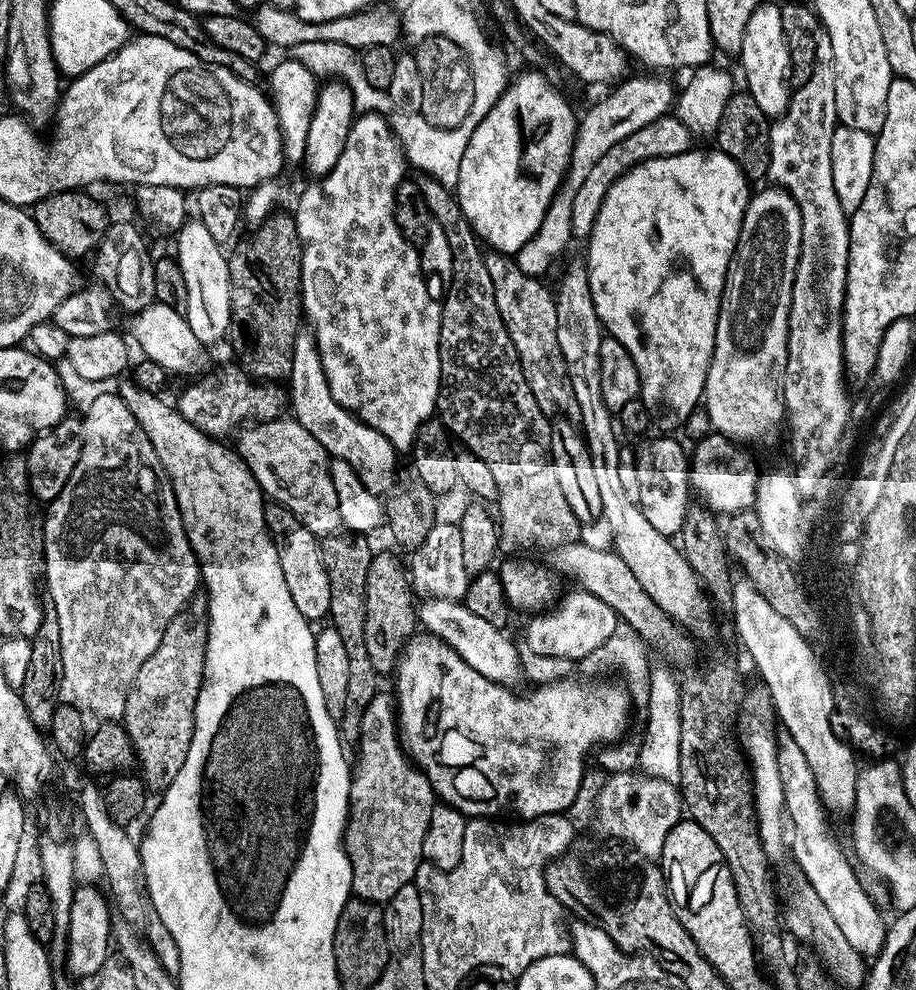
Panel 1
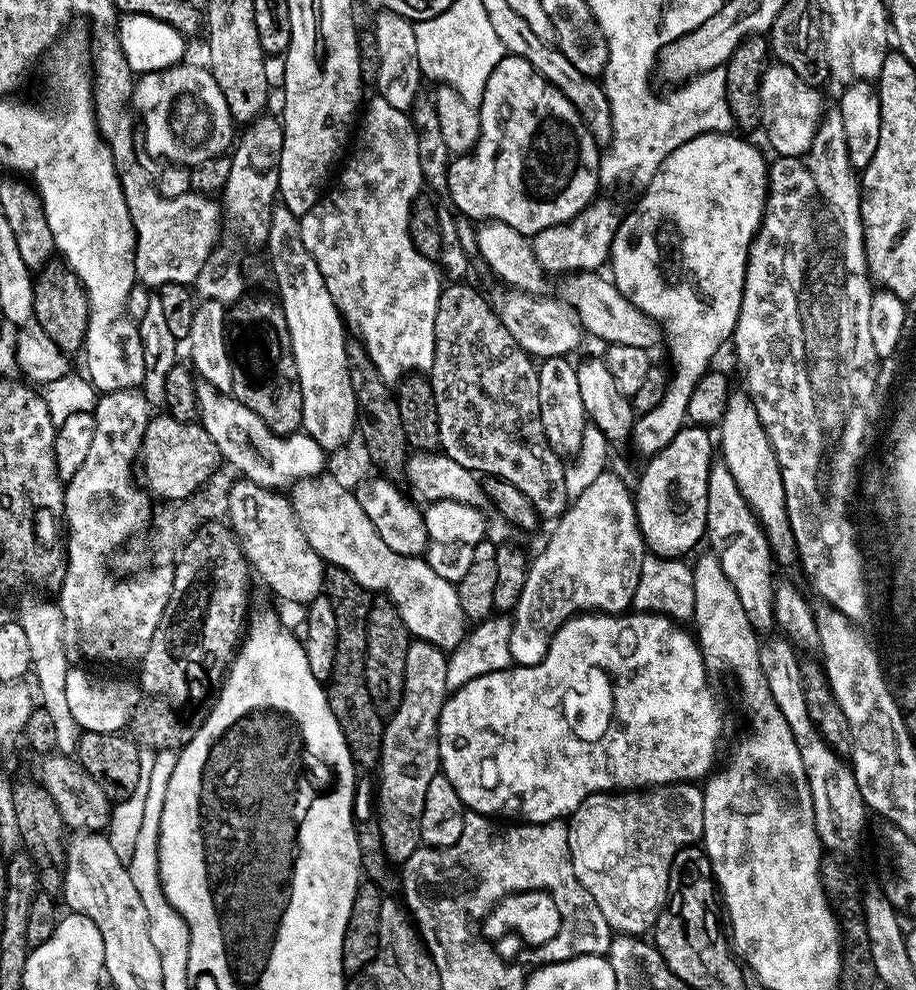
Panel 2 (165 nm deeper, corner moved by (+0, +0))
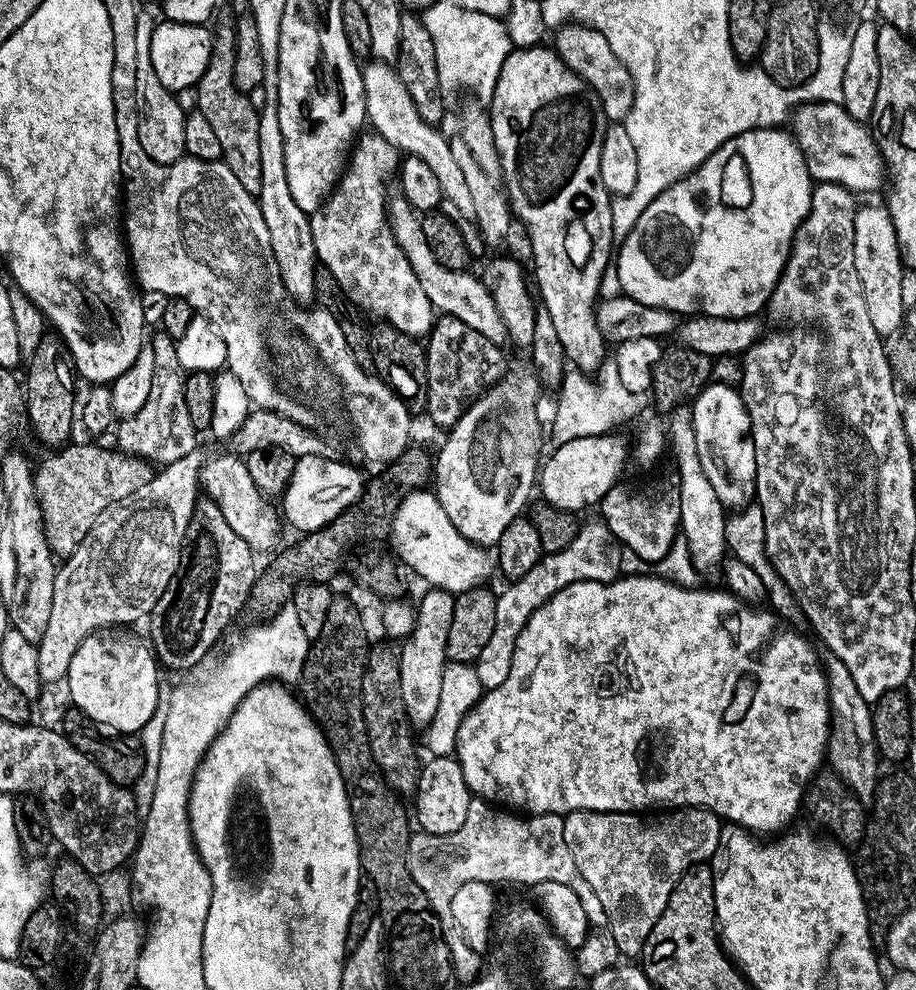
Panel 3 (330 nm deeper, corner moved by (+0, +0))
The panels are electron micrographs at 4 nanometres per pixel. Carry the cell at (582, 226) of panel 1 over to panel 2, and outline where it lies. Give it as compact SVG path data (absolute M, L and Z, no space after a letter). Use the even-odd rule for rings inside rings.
M603 198L593 200L565 224L550 226L536 233L534 251L538 262L548 274L595 272L603 269L609 263L614 234L621 219L621 213L616 213L616 208L610 201L603 200ZM603 264L604 267L602 267Z

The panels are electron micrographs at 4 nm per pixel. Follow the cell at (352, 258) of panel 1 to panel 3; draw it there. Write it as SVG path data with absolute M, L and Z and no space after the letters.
M369 131L368 134L369 136L361 135L355 141L350 152L350 159L338 183L333 187L331 195L324 200L316 212L311 213L316 258L323 267L330 270L330 274L334 274L334 278L338 278L345 296L350 298L353 305L359 306L365 313L366 311L373 312L377 321L394 326L411 336L424 338L432 331L434 309L430 298L426 298L425 292L422 291L418 276L414 274L406 254L402 254L390 230L386 211L384 183L391 176L393 179L397 175L402 164L402 156L395 146L376 131Z

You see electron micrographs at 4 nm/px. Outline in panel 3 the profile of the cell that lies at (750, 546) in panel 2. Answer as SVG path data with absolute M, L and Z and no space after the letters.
M709 382L704 385L690 404L694 426L694 438L698 438L698 458L702 458L702 470L714 486L714 494L725 509L739 510L753 503L756 494L756 459L750 414L739 391L731 383Z

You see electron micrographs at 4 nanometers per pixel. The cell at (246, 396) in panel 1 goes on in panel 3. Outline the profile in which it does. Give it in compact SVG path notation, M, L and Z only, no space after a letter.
M69 442L34 468L33 485L44 519L49 550L56 558L67 558L78 550L100 517L113 506L131 501L152 481L154 468L147 460L129 456L115 447L99 448L99 443Z

